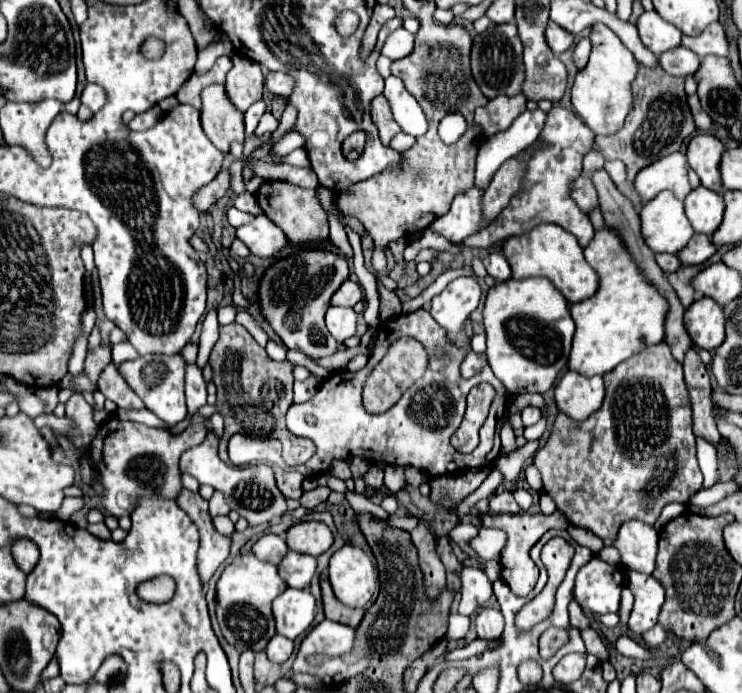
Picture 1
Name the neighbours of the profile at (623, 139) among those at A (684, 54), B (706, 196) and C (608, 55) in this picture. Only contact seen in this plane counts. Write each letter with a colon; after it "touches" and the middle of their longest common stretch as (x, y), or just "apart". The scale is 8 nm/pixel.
A: touches (668, 72)
B: apart
C: touches (629, 107)

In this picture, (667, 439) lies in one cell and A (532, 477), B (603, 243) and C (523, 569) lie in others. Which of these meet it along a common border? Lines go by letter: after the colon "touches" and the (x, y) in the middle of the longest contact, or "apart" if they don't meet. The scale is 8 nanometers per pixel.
A: touches (539, 474)
B: touches (632, 356)
C: touches (564, 515)

